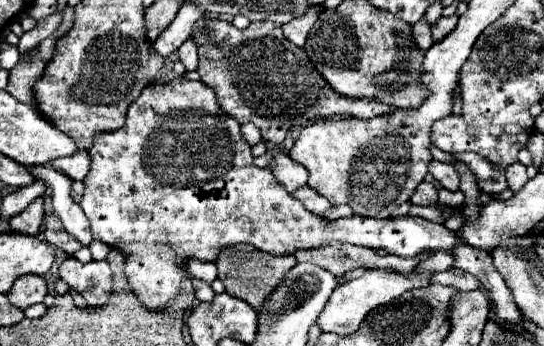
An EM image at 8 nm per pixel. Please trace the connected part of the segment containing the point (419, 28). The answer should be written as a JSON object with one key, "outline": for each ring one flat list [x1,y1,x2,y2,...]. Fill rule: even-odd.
{"outline":[[422,19,420,23,416,23,416,27,412,27,412,35,416,41,416,47,420,47,422,53,426,53,432,47,432,35,430,35,430,25]]}

